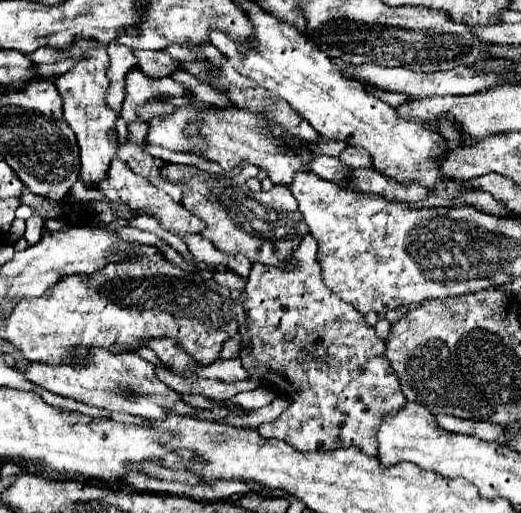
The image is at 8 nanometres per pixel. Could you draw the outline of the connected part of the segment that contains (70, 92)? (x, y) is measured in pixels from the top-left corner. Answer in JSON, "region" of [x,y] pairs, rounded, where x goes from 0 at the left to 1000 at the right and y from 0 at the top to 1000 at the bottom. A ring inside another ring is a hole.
{"region":[[[142,80],[131,96],[134,107],[161,107],[154,123],[142,127],[138,138],[107,150],[107,170],[115,189],[123,193],[123,236],[138,248],[150,271],[154,287],[154,310],[157,310],[157,329],[154,329],[154,349],[169,365],[184,365],[192,353],[207,345],[207,326],[215,310],[223,306],[226,294],[226,263],[223,263],[223,232],[226,220],[215,220],[207,205],[200,205],[200,177],[207,173],[207,150],[203,150],[203,127],[207,127],[207,107],[203,107],[203,88],[192,88],[188,80]]]}

